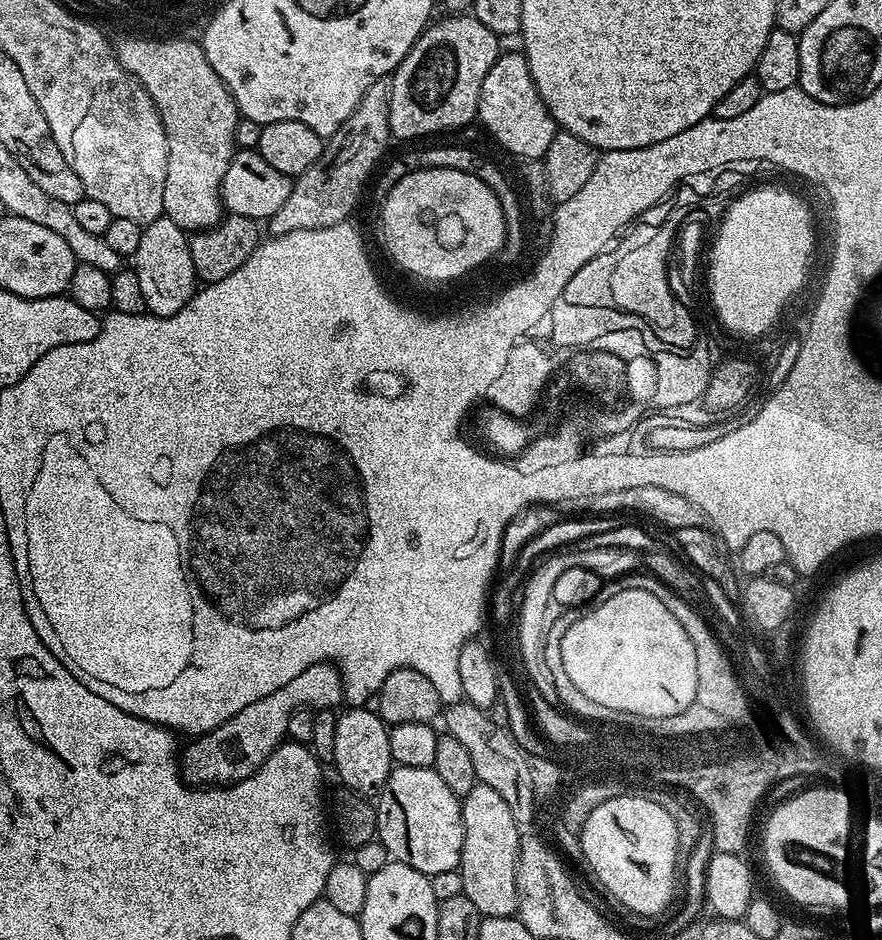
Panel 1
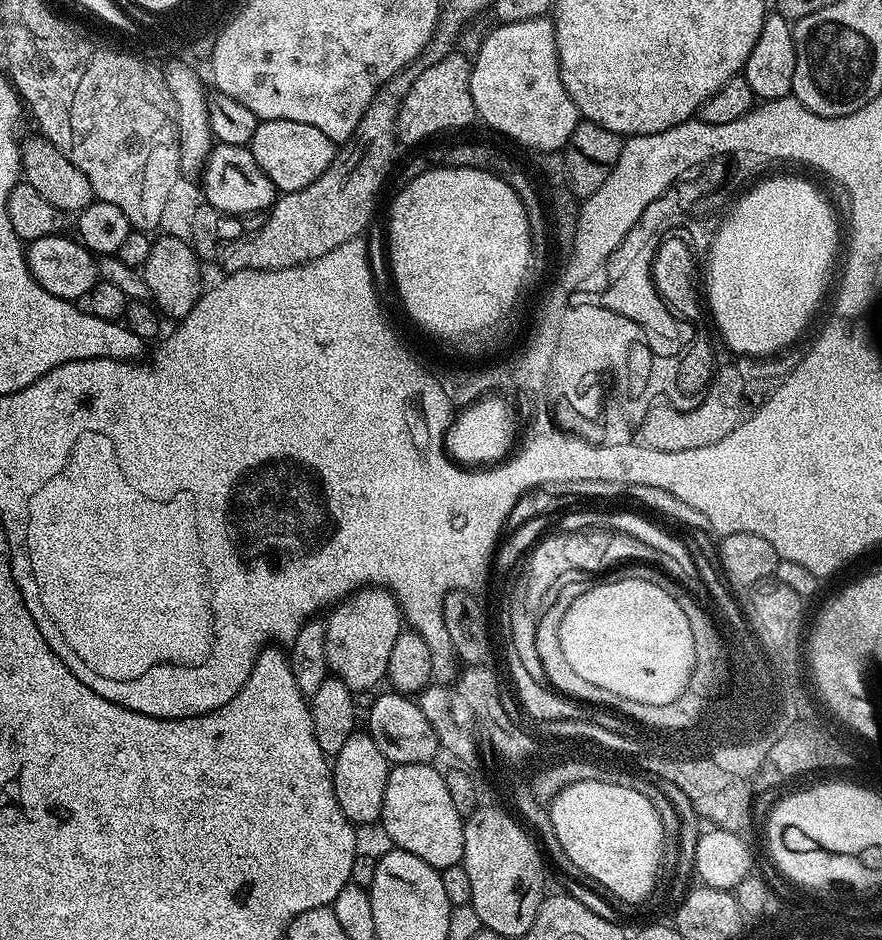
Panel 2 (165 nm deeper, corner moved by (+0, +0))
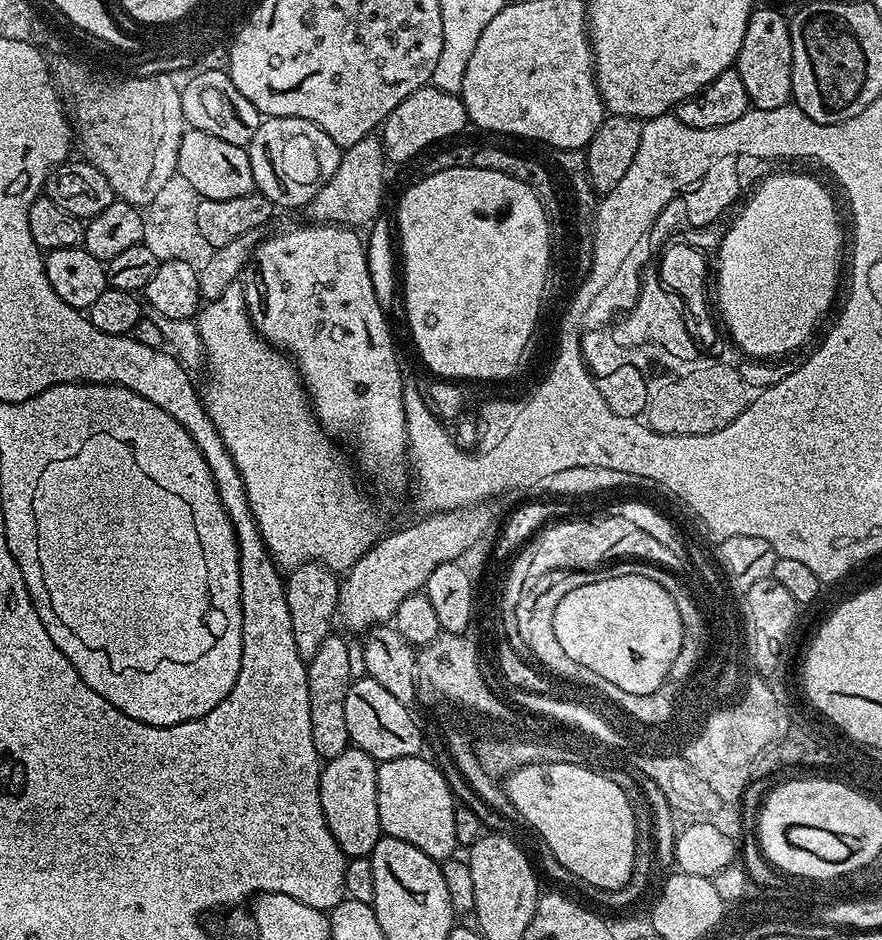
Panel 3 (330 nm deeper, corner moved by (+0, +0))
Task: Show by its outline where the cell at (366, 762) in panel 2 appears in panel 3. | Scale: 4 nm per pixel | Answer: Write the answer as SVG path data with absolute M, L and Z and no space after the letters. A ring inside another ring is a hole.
M350 746L320 769L320 801L326 826L330 834L334 834L345 857L371 857L374 846L380 841L377 767L378 761L373 756L361 748Z

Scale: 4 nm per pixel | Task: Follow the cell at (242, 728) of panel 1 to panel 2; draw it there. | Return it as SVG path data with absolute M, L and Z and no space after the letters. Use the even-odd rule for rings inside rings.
M376 588L361 590L345 602L335 605L327 613L324 629L326 630L324 645L329 673L335 679L342 681L353 694L361 694L360 692L374 687L379 680L383 681L387 677L390 653L393 651L394 642L397 642L402 633L402 613L395 597L390 592Z

